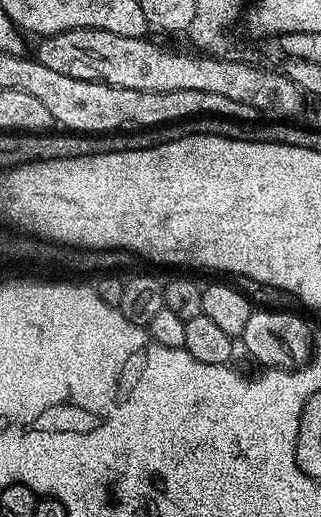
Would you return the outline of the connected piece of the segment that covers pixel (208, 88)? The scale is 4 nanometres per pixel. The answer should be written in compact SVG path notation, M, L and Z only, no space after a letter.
M75 28L72 31L59 32L40 38L37 58L41 65L65 73L65 77L77 77L81 81L93 81L113 85L121 89L137 89L145 93L177 93L193 89L197 93L217 93L217 97L229 97L241 105L249 105L252 112L264 111L267 117L282 117L291 121L303 111L305 96L303 91L289 81L282 70L266 71L263 67L254 67L251 63L238 63L235 57L215 58L209 54L194 53L186 55L183 51L169 51L157 43L150 43L150 38L119 37L117 33L102 32L95 28Z

